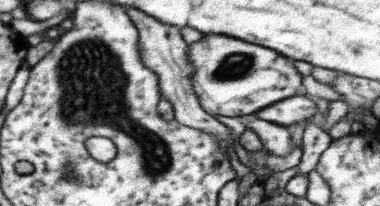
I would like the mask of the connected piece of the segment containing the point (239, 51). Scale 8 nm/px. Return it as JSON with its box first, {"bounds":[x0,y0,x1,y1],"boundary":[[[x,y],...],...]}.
{"bounds":[188,34,302,118],"boundary":[[[202,34],[199,40],[188,45],[188,50],[194,67],[192,86],[200,106],[209,115],[233,118],[259,113],[266,106],[293,97],[302,90],[302,76],[295,66],[269,48],[223,34]]]}

